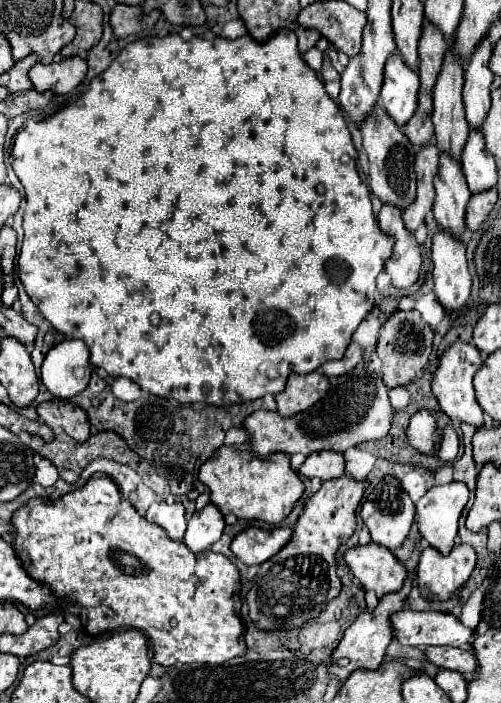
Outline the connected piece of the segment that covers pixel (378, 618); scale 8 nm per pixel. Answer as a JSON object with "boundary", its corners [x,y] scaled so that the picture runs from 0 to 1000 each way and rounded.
{"boundary":[[[812,822],[808,834],[788,842],[788,845],[772,845],[756,853],[752,865],[745,871],[725,871],[717,873],[717,879],[693,893],[693,899],[685,902],[677,919],[669,922],[665,933],[661,933],[661,947],[657,947],[657,964],[669,964],[677,967],[681,973],[689,970],[689,964],[705,956],[705,953],[752,953],[756,945],[764,942],[768,936],[768,927],[772,927],[772,919],[780,916],[784,910],[784,896],[780,896],[780,888],[776,888],[776,876],[792,868],[804,865],[804,856],[812,851],[812,845],[820,842],[820,825]]]}

